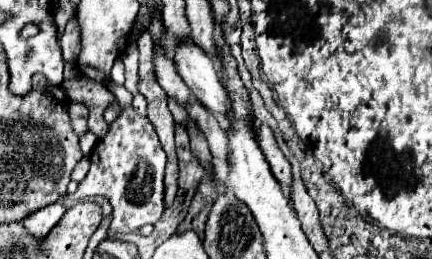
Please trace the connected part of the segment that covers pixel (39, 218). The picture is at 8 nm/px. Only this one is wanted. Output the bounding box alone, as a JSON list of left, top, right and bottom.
[23,202,65,242]

